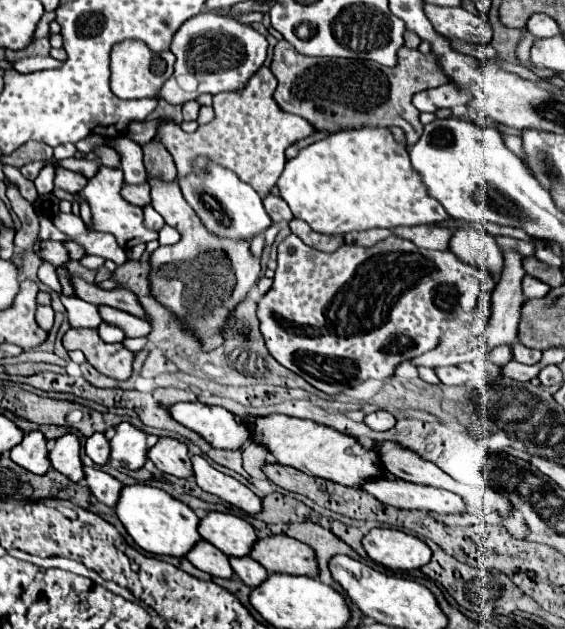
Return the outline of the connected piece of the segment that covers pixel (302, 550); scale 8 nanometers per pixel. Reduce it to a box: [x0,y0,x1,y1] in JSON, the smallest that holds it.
[250,535,318,575]

